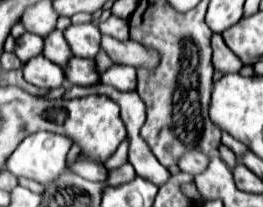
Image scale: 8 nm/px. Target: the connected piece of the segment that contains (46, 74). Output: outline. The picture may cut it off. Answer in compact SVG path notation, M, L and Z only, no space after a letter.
M45 56L31 58L23 68L23 76L29 84L33 84L37 88L45 88L45 90L61 88L67 82L65 70L57 64L53 64L51 60L47 60Z

